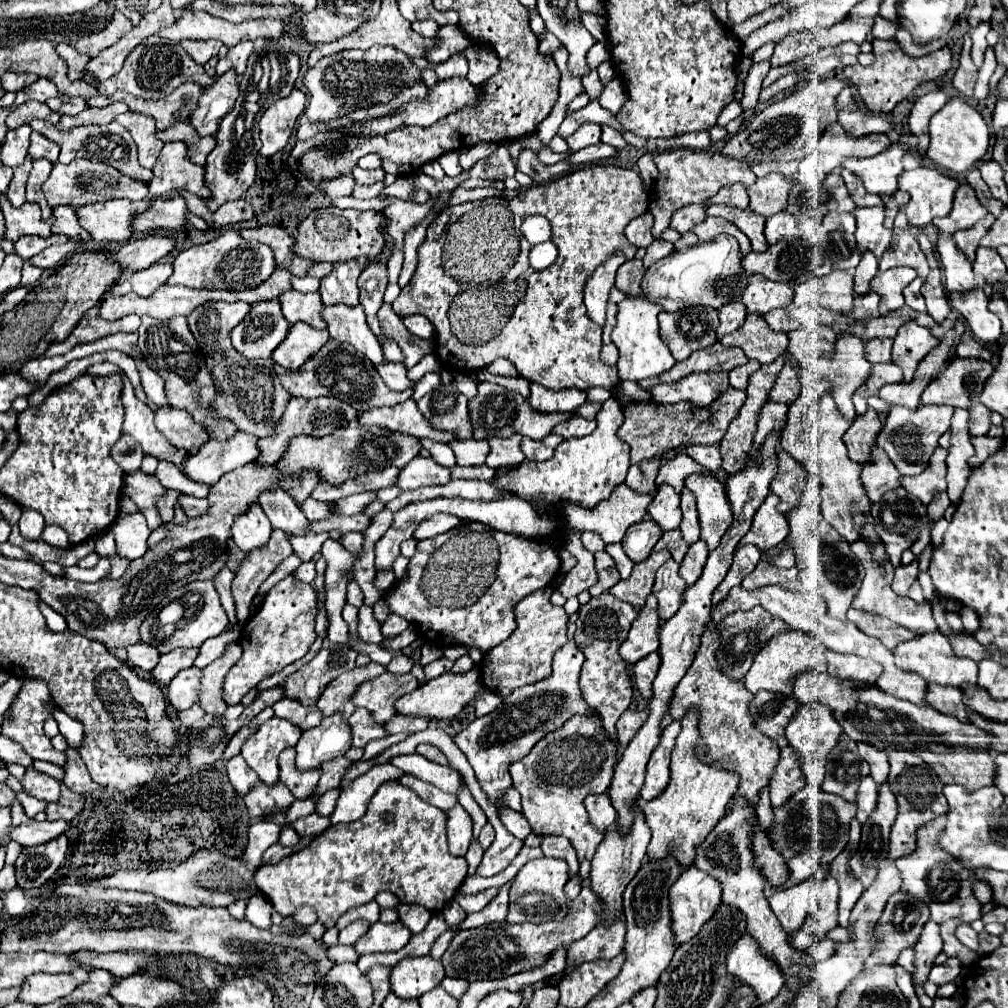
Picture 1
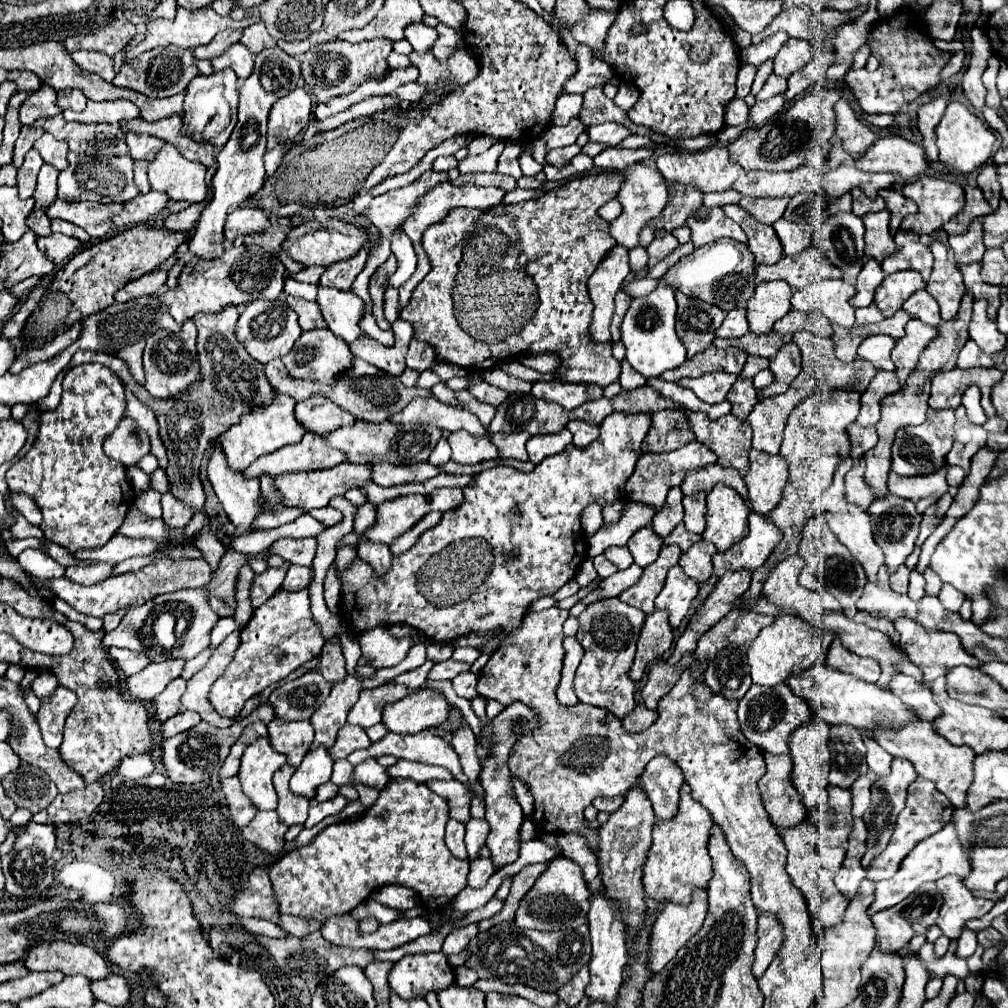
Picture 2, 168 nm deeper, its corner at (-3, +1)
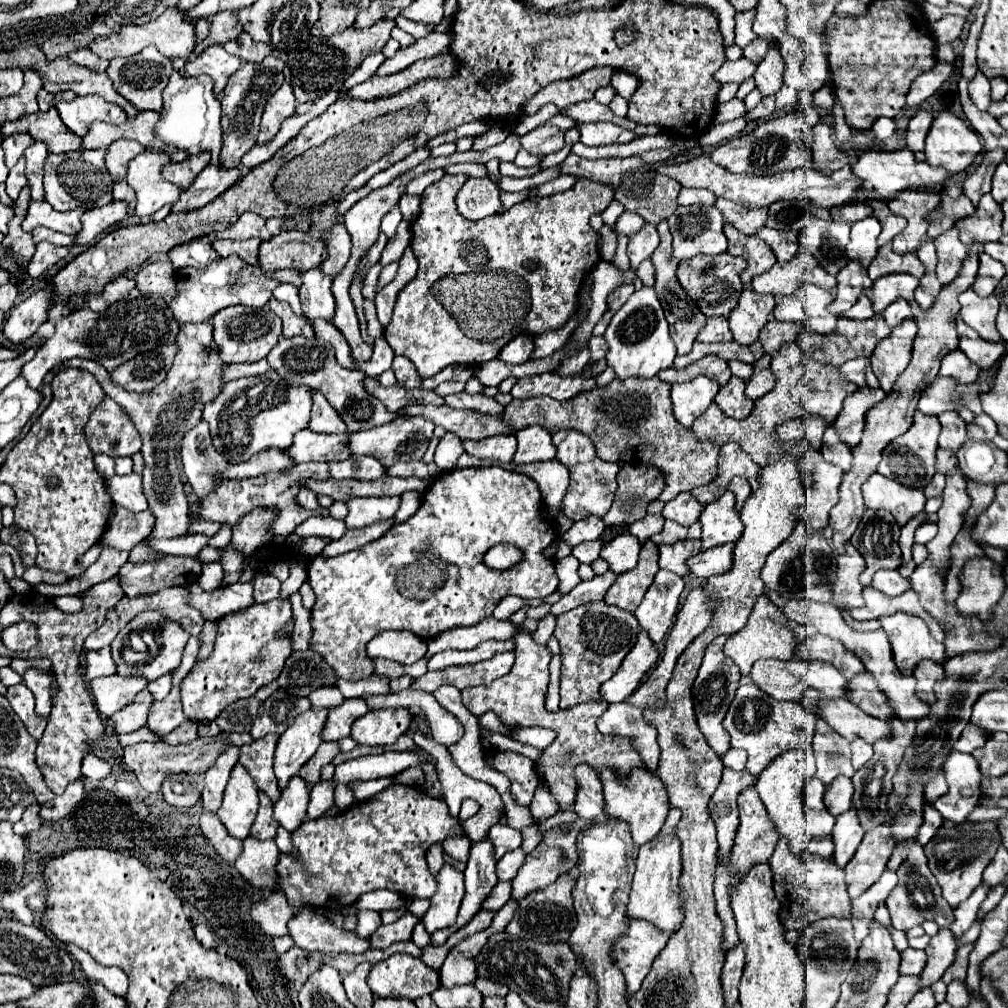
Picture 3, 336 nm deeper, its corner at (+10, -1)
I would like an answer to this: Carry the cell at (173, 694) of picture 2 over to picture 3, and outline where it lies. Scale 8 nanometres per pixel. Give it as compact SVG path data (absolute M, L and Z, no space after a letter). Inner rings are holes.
M145 689L139 691L135 695L133 703L129 703L127 707L123 707L115 715L111 715L115 733L131 733L139 727L145 727L147 725L147 711L149 711L151 703L153 703L151 693L145 691Z

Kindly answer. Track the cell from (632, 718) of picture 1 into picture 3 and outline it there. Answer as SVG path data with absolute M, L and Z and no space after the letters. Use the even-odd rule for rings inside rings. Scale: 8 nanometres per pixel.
M611 703L603 717L597 719L597 729L603 735L631 737L635 741L635 751L641 755L643 763L655 771L659 767L659 745L657 731L651 723L643 719L643 711L623 703Z

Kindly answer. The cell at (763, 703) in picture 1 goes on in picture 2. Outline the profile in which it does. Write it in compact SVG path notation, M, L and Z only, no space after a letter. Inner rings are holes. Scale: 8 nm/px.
M786 683L776 687L762 687L752 685L748 693L738 703L738 721L746 739L758 745L764 753L788 753L788 737L790 733L810 719L812 711L808 709L806 701L796 697Z

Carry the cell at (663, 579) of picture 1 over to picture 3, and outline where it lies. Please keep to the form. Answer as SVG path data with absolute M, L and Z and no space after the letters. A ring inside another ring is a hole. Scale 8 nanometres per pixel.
M657 571L641 605L635 609L635 617L639 619L641 629L649 633L653 643L659 643L673 625L681 591L683 579L679 575L671 571Z

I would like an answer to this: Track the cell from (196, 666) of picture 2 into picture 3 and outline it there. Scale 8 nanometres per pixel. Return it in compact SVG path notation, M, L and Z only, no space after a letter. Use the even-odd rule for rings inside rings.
M163 675L157 681L149 683L147 691L151 691L151 695L153 695L155 701L161 701L171 691L171 675Z

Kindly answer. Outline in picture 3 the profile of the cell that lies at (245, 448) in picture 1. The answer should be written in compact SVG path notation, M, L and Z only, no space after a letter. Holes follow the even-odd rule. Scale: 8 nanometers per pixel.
M269 369L263 375L241 377L225 383L223 391L205 405L203 419L211 425L215 449L231 463L243 463L255 453L269 447L287 449L293 443L293 435L307 427L311 413L311 389L283 383L283 379ZM257 409L255 415L249 411ZM261 409L261 411L259 411Z

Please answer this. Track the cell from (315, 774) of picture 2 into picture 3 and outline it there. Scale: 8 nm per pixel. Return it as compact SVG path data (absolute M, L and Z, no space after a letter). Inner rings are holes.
M293 777L291 783L287 785L287 791L283 791L279 801L273 805L273 819L289 833L293 833L305 821L307 803L309 803L307 783L299 777Z

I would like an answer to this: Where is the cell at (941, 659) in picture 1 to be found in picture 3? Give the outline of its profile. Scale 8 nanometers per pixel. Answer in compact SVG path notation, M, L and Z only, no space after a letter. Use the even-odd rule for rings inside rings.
M895 613L881 617L879 621L889 635L895 665L903 675L911 675L917 661L931 657L935 649L939 649L927 625L917 615Z

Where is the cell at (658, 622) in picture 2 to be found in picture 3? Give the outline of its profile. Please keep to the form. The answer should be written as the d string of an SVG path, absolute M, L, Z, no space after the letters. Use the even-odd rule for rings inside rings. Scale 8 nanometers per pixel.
M645 631L639 633L639 639L635 647L629 651L629 655L623 659L619 671L601 687L601 697L607 703L619 703L627 701L631 693L637 689L645 673L657 663L659 651L655 643L649 639Z

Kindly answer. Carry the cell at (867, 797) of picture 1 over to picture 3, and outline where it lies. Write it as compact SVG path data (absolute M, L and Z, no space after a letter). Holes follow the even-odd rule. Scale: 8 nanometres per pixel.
M839 775L831 781L831 785L827 787L827 795L823 795L823 803L827 807L827 811L837 817L839 813L847 811L847 807L851 805L851 797L853 797L853 785L851 779Z

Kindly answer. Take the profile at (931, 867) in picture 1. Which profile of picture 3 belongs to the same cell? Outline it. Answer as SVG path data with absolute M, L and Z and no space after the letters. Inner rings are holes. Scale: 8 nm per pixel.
M941 929L935 937L931 937L931 943L925 949L927 965L921 973L921 989L931 987L935 981L943 977L943 973L955 959L955 949L957 949L957 943L949 929Z

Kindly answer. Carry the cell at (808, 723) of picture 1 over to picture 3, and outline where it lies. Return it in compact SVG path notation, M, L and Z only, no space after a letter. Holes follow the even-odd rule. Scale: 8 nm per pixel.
M787 751L779 755L761 775L755 785L769 819L777 831L779 837L787 839L787 845L795 855L803 855L807 851L807 835L805 835L805 811L803 811L803 785L805 777L811 777L815 773L815 761L811 751Z

